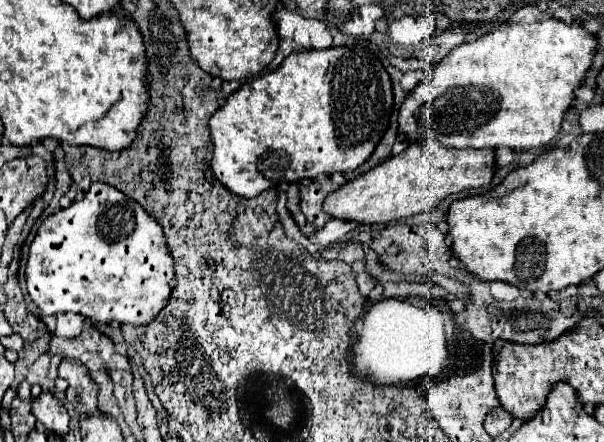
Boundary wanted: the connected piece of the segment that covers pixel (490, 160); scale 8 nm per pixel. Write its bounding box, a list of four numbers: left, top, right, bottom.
[325,141,495,223]

